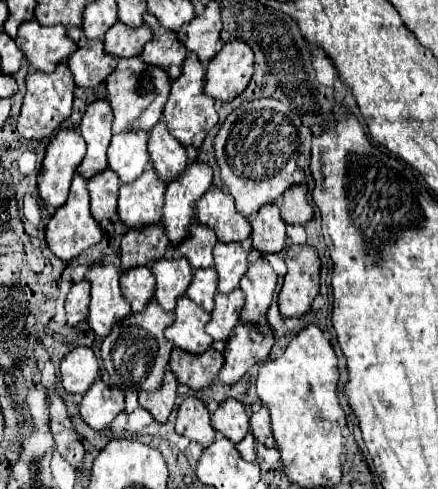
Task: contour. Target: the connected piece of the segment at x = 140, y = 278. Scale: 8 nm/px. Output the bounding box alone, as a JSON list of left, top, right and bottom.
[120,267,156,313]

